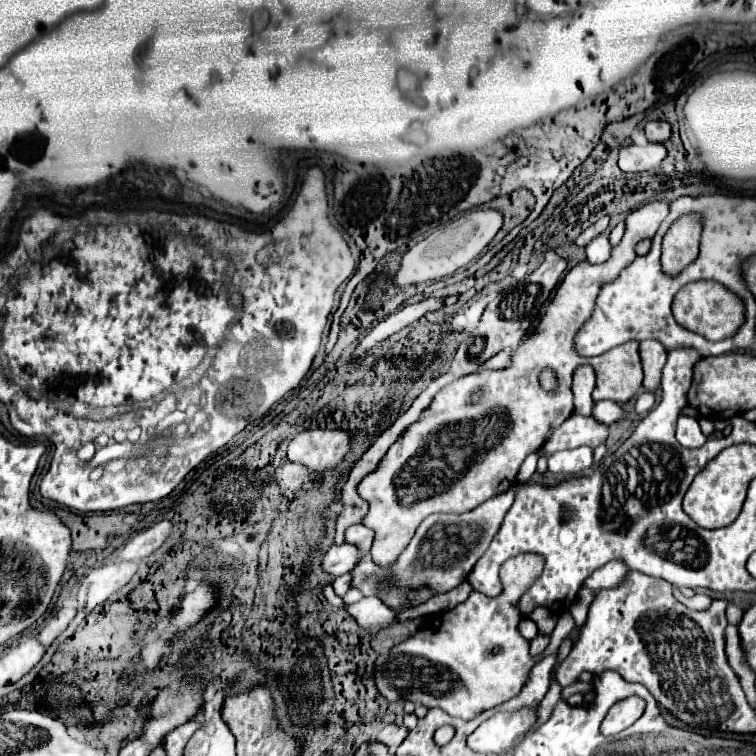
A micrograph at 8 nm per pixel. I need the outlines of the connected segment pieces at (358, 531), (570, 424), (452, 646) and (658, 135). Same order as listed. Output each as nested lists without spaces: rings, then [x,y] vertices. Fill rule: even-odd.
[[[357,524],[357,526],[351,526],[347,532],[345,532],[345,542],[349,544],[355,544],[361,552],[367,552],[371,542],[375,538],[375,532],[363,524]]]
[[[573,414],[571,418],[567,418],[563,422],[563,426],[559,426],[555,430],[555,434],[545,442],[545,446],[537,450],[537,456],[549,458],[559,450],[573,450],[579,446],[597,448],[597,446],[605,444],[607,436],[609,436],[607,424],[595,422],[595,418],[591,418],[591,416]]]
[[[523,554],[507,560],[500,570],[503,592],[489,598],[471,592],[465,602],[453,610],[441,612],[431,618],[433,624],[423,626],[415,636],[395,646],[389,656],[379,656],[375,662],[375,684],[387,700],[411,700],[427,708],[439,706],[449,716],[473,720],[487,708],[511,700],[519,694],[531,666],[554,654],[575,627],[568,612],[558,619],[551,634],[549,646],[539,656],[529,656],[529,640],[519,632],[521,610],[519,598],[531,586],[531,572],[537,572],[543,558],[537,554]],[[493,648],[499,648],[493,654]]]
[[[663,120],[657,122],[647,122],[645,124],[645,136],[651,142],[665,142],[671,136],[671,126]]]

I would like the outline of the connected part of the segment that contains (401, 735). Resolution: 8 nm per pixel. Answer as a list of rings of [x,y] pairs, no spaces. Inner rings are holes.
[[[389,724],[389,726],[385,726],[385,728],[381,730],[381,734],[377,736],[377,740],[383,742],[383,744],[387,744],[389,748],[397,748],[397,746],[407,738],[407,734],[409,734],[409,730],[407,730],[405,726]]]

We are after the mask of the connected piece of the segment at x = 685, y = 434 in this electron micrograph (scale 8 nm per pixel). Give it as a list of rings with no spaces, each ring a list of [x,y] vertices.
[[[681,414],[677,420],[677,440],[687,448],[700,448],[708,438],[702,433],[697,419]]]

